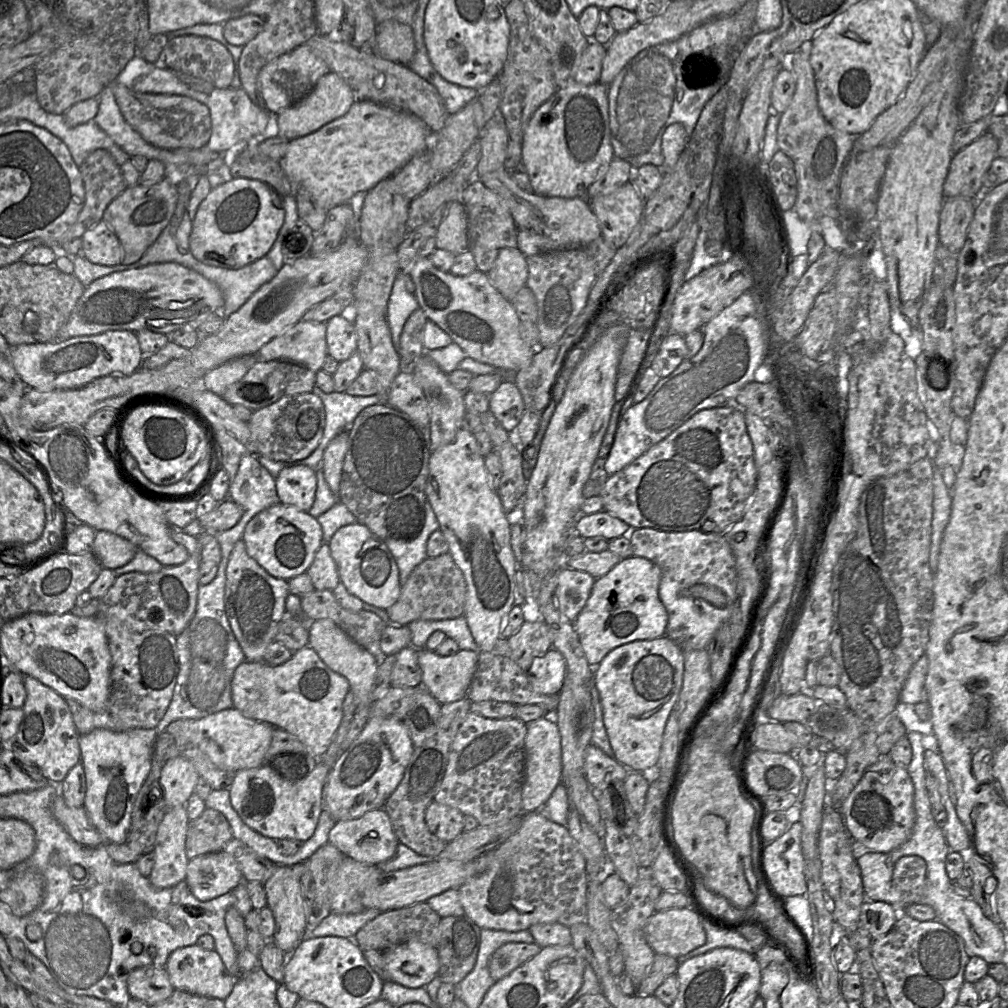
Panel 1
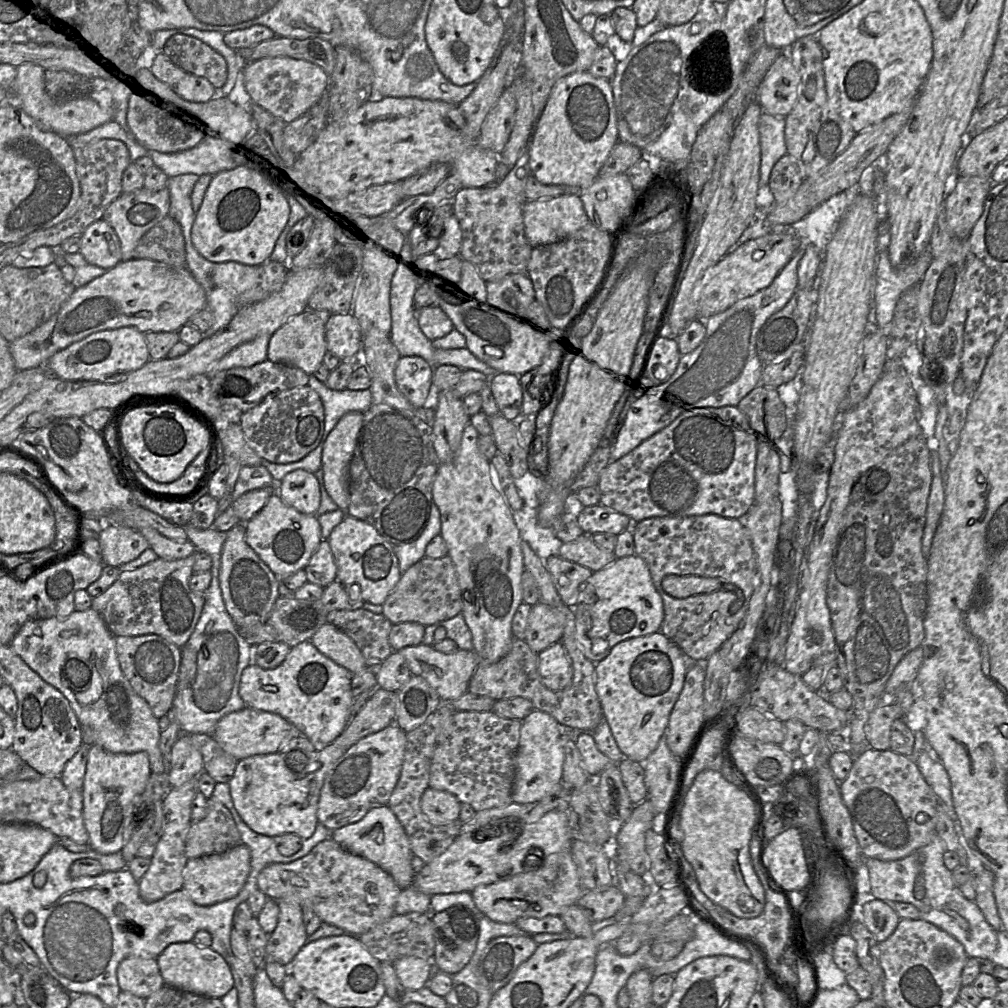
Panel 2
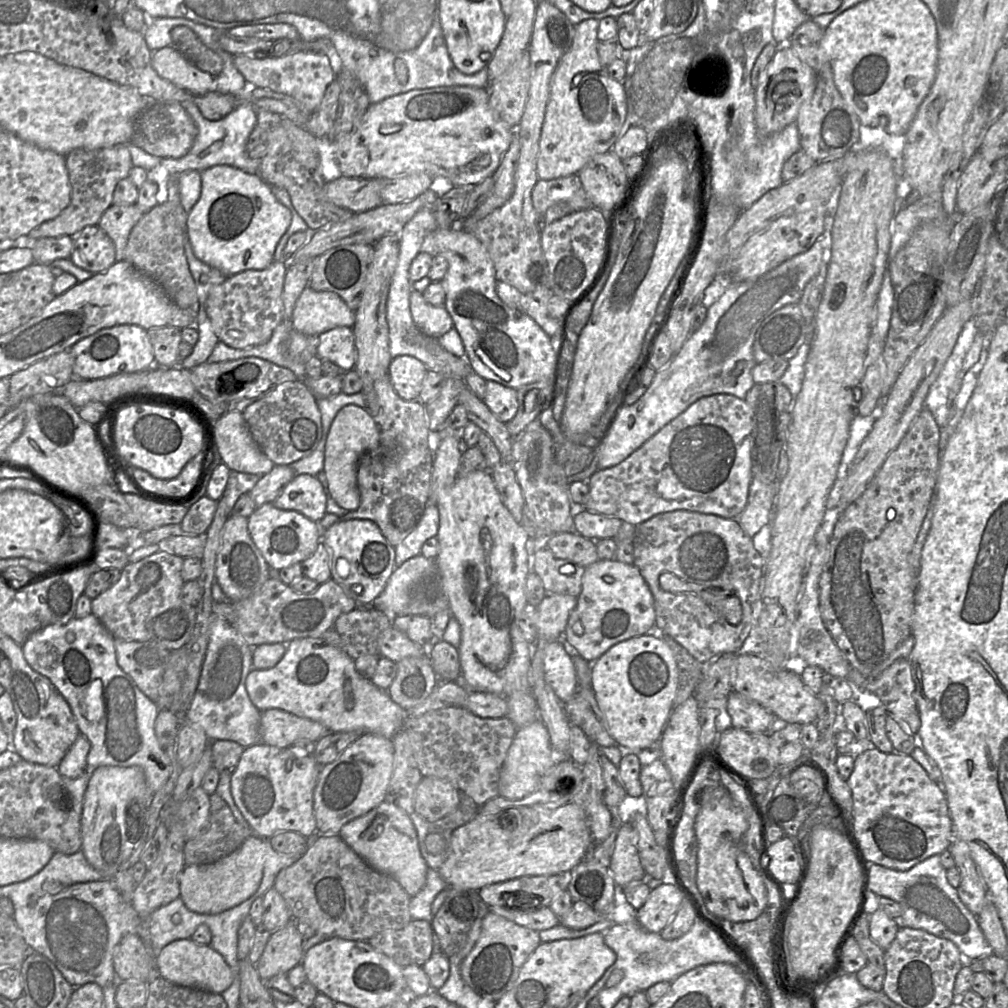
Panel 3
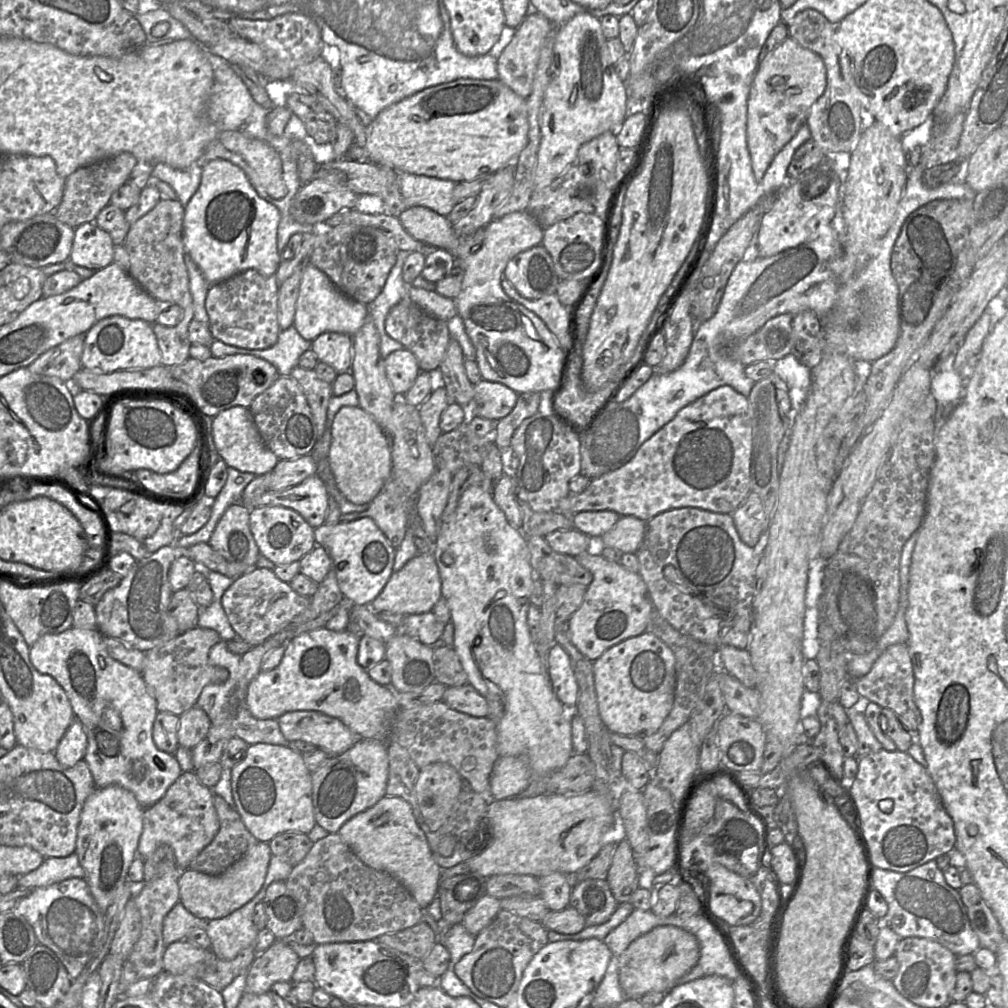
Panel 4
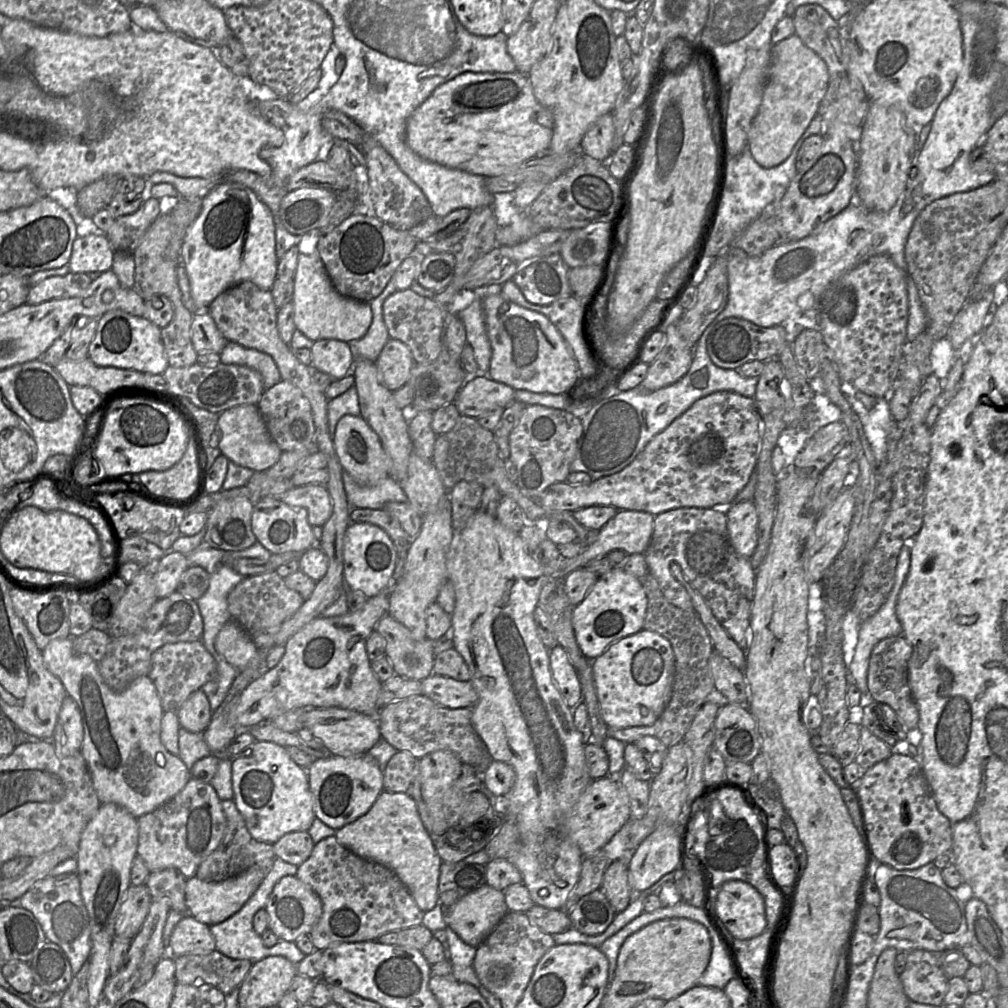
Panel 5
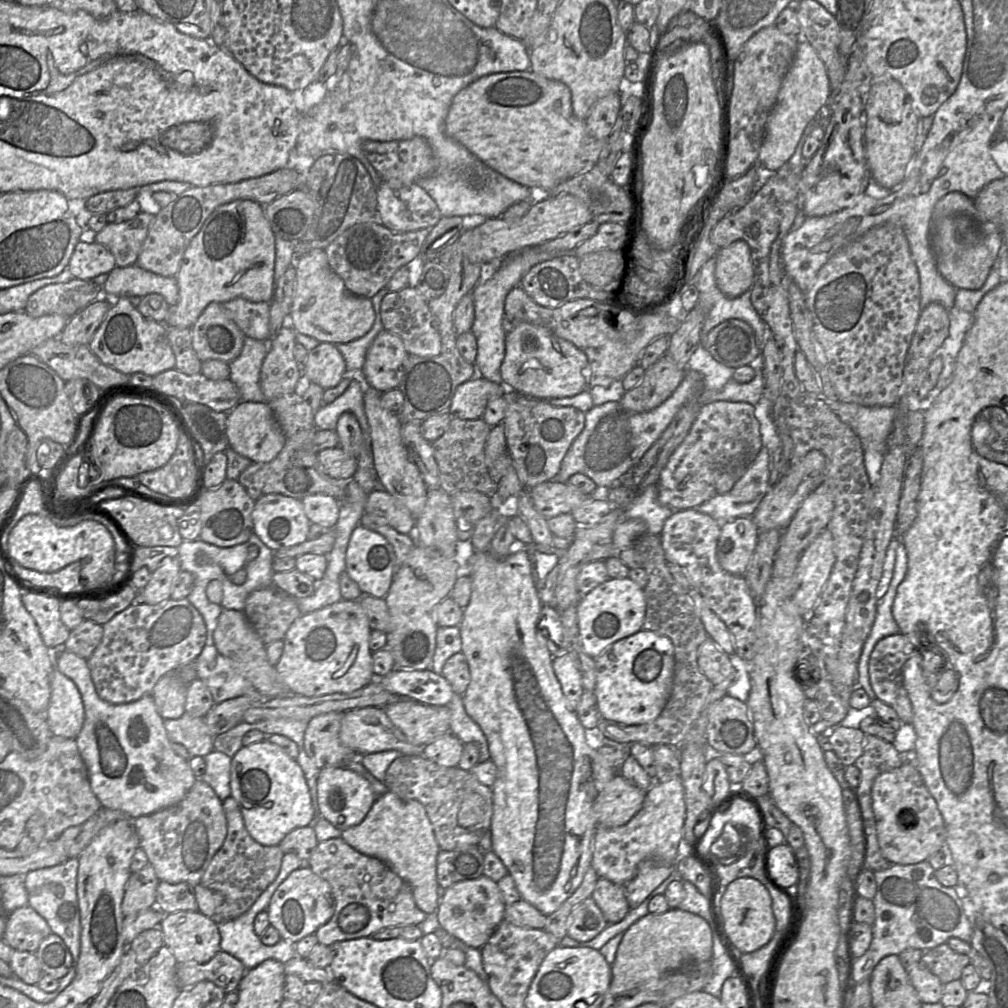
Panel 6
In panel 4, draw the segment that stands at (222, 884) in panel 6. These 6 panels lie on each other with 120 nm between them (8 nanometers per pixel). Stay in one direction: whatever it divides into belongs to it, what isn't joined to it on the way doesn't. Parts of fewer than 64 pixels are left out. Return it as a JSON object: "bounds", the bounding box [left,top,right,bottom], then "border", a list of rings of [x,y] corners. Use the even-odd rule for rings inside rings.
{"bounds":[189,796,258,876],"border":[[[221,796],[213,798],[219,830],[213,840],[190,862],[189,868],[217,876],[243,857],[258,840],[249,832],[239,813]]]}

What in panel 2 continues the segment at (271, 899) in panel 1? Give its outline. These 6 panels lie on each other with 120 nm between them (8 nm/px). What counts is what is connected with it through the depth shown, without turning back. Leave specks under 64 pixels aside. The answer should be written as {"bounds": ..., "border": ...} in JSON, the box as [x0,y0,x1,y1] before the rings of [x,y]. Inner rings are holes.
{"bounds":[265,900,307,966],"border":[[[276,900],[279,906],[278,923],[268,936],[265,963],[278,962],[290,966],[295,955],[307,943],[302,907],[296,902]]]}

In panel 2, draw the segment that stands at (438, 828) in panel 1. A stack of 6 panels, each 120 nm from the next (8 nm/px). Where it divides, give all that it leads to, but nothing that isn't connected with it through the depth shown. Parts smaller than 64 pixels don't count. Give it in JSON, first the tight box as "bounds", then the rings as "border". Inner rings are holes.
{"bounds":[421,787,461,826],"border":[[[428,787],[421,797],[421,809],[432,825],[442,826],[459,819],[461,803],[449,792]]]}

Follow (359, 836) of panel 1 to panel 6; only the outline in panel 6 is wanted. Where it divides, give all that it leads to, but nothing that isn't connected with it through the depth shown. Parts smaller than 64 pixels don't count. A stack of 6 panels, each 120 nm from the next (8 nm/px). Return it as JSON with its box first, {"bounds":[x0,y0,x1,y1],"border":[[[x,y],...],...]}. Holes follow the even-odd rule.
{"bounds":[341,791,440,915],"border":[[[391,791],[378,797],[365,819],[341,833],[341,838],[356,851],[383,861],[411,887],[417,907],[427,915],[435,912],[440,902],[437,882],[437,857],[440,851],[432,824],[423,805],[405,800]]]}

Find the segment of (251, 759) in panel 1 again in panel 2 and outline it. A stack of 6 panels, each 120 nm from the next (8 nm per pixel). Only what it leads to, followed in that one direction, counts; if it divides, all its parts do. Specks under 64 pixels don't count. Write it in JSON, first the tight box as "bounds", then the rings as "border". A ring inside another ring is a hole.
{"bounds":[212,707,300,760],"border":[[[245,707],[222,717],[212,737],[226,753],[241,760],[253,755],[280,753],[280,747],[284,743],[300,735],[297,727],[278,714]]]}

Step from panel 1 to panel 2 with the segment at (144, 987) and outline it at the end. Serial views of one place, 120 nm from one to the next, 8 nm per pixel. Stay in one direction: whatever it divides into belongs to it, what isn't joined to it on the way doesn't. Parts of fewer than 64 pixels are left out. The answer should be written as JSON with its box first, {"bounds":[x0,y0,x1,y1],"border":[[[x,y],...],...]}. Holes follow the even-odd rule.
{"bounds":[117,957,165,1000],"border":[[[142,957],[122,960],[117,968],[117,980],[121,991],[145,1000],[165,986],[157,960]]]}

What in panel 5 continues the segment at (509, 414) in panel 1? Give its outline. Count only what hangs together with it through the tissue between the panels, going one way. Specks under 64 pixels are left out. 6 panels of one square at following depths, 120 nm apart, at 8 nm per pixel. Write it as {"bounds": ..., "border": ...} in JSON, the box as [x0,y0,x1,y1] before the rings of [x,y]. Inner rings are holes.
{"bounds":[455,376,515,418],"border":[[[470,376],[461,387],[455,405],[461,415],[479,418],[481,415],[506,408],[515,401],[515,389],[486,376]]]}

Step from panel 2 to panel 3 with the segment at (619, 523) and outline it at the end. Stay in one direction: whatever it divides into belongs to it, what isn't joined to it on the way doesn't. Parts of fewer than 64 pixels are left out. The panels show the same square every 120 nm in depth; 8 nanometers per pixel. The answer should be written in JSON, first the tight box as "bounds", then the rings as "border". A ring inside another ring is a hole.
{"bounds":[573,508,623,540],"border":[[[580,508],[580,511],[573,516],[575,532],[591,540],[614,538],[622,523],[623,521],[618,518],[584,508]]]}

